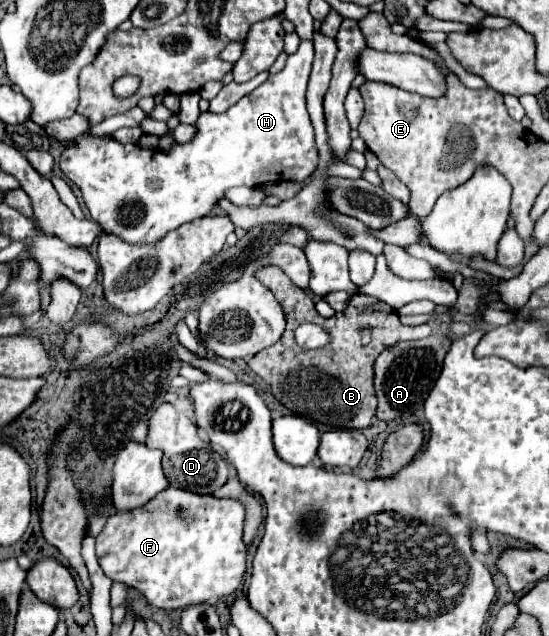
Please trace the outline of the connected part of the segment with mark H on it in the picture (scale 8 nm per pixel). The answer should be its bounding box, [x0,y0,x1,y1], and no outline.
[59,41,319,243]

